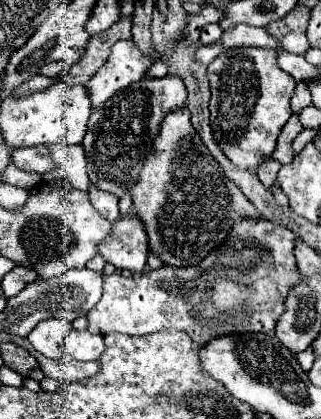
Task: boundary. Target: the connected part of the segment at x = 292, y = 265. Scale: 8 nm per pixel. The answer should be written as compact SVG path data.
M242 218L234 222L222 246L214 248L202 262L198 262L198 266L178 268L164 264L158 270L144 272L138 280L118 272L104 276L104 294L88 314L88 330L94 334L122 332L130 336L146 336L158 330L174 328L186 332L198 346L218 334L270 332L274 330L274 322L278 322L284 310L286 294L300 278L294 258L294 240L296 236L276 222L266 218Z

